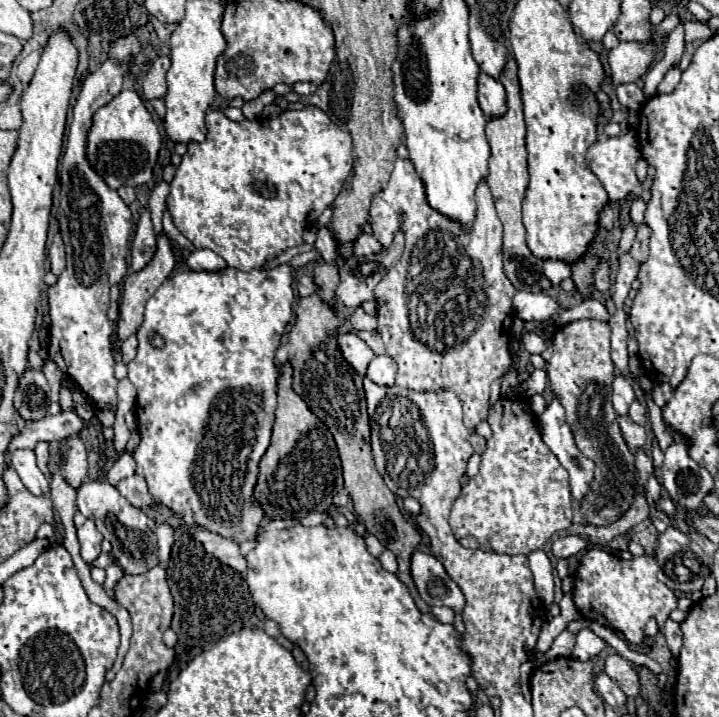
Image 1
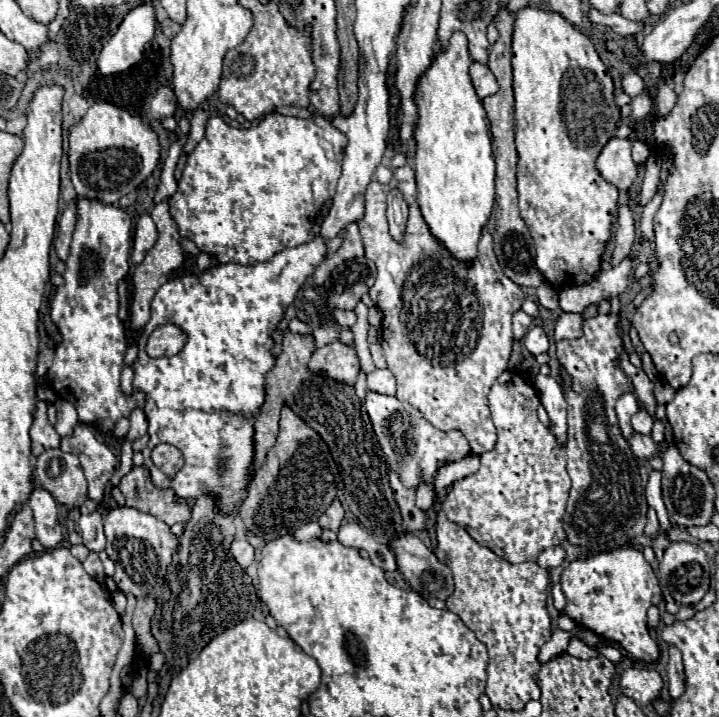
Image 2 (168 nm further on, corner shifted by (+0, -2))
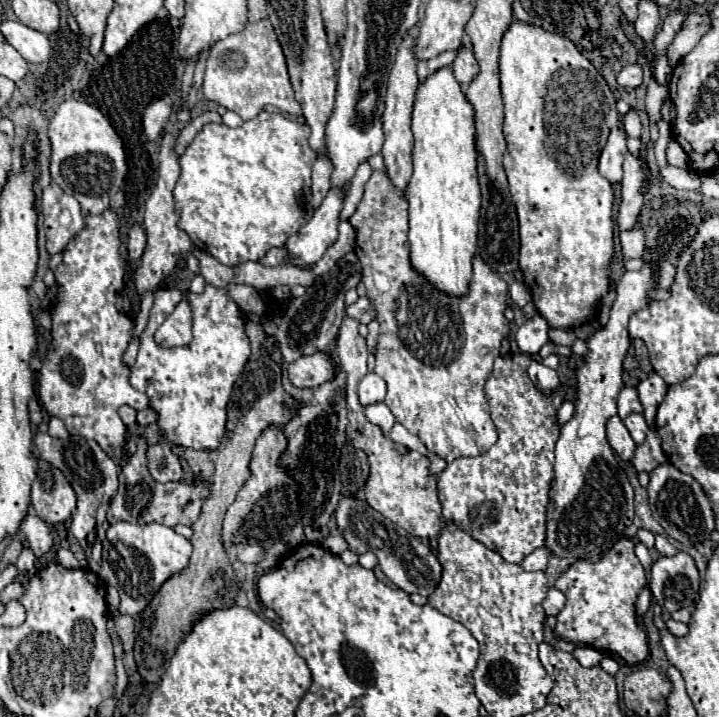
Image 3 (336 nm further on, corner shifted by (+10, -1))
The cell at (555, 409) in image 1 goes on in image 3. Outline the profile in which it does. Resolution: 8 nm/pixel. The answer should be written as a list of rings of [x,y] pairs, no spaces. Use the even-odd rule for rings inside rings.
[[[532,361],[530,369],[528,369],[528,375],[530,375],[532,383],[534,383],[540,391],[544,391],[544,393],[550,393],[552,389],[556,389],[556,387],[560,385],[556,371],[544,367],[540,361]]]

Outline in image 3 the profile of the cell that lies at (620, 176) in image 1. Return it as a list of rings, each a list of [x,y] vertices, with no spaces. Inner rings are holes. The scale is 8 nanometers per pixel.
[[[614,127],[610,131],[610,137],[608,137],[608,143],[600,155],[600,175],[606,177],[612,185],[614,183],[620,183],[622,181],[622,161],[624,161],[624,155],[628,153],[626,149],[626,133],[624,129],[620,127]]]

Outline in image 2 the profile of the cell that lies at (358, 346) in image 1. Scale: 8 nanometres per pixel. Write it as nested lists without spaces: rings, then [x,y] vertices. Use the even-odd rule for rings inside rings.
[[[336,340],[316,348],[310,360],[310,370],[344,384],[356,384],[356,376],[360,374],[360,358],[352,346]]]

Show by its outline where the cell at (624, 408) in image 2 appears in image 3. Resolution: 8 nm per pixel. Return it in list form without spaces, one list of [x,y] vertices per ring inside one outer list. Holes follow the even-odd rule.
[[[614,415],[614,417],[608,421],[606,429],[608,429],[608,443],[610,443],[610,447],[616,451],[616,455],[618,455],[622,461],[632,461],[636,443],[632,441],[632,437],[630,437],[628,429],[624,427],[622,419],[620,419],[618,415]]]

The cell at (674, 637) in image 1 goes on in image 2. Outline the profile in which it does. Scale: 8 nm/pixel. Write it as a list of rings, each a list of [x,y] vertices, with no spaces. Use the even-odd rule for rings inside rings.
[[[672,644],[670,646],[670,660],[668,660],[668,684],[670,696],[678,698],[684,692],[684,666],[682,666],[682,652]]]

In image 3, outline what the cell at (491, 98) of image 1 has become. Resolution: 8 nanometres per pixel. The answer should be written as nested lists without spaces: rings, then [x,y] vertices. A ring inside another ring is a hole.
[[[466,47],[458,49],[458,55],[450,67],[452,67],[452,73],[460,85],[468,85],[478,73],[478,61],[474,59],[472,49],[466,49]]]

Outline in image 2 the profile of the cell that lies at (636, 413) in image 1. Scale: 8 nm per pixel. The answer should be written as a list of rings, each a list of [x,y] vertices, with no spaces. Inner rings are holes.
[[[640,408],[634,416],[632,416],[632,426],[636,432],[640,434],[650,434],[652,430],[652,418],[648,416],[648,412],[644,408]]]

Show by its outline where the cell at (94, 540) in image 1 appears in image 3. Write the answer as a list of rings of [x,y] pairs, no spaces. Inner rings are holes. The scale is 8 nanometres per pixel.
[[[38,433],[34,437],[34,443],[36,443],[40,459],[58,467],[70,481],[72,489],[76,491],[78,509],[76,509],[76,515],[72,517],[70,531],[78,541],[86,541],[94,533],[96,509],[110,501],[106,487],[118,487],[118,465],[98,447],[98,443],[82,439],[82,437],[70,437],[70,439],[62,441],[62,439],[54,439],[46,433]]]

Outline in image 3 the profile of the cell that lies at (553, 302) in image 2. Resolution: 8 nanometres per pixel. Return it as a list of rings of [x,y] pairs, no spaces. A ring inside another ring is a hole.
[[[534,315],[528,319],[516,333],[516,343],[522,353],[536,355],[542,345],[548,343],[548,323],[542,319],[542,315]]]

